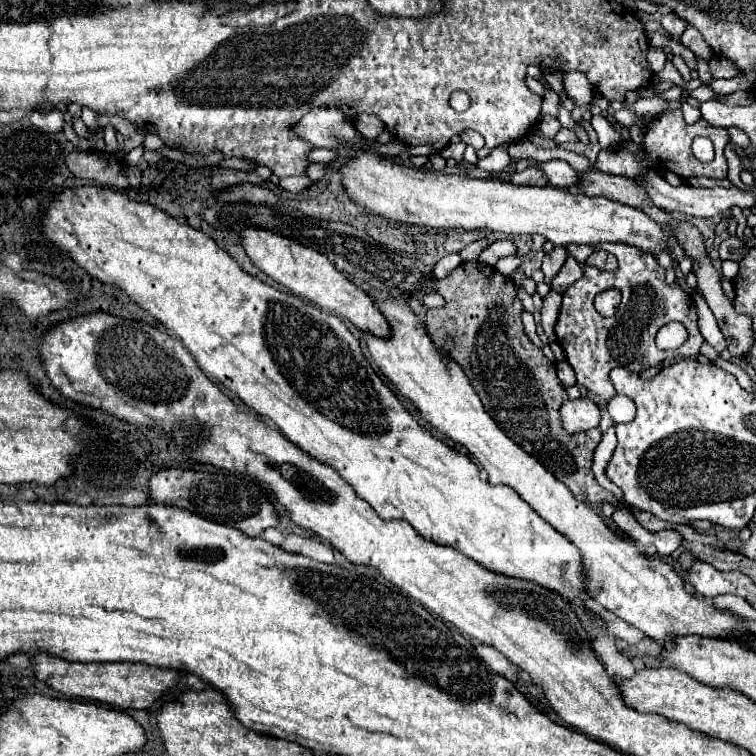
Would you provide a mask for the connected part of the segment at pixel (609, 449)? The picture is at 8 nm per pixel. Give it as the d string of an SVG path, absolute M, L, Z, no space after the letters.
M612 425L612 427L608 429L608 433L602 437L602 441L600 441L600 445L596 447L596 451L594 451L594 477L596 477L598 485L602 485L604 489L612 491L612 495L616 497L616 501L624 505L622 491L618 491L616 485L612 485L610 479L606 479L606 471L604 471L604 467L608 465L608 461L610 461L610 457L612 457L612 453L614 453L614 447L616 447L616 433L614 433L614 425Z

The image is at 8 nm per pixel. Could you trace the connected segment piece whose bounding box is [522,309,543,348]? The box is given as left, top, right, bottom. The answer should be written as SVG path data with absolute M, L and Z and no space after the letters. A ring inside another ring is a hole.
M524 309L522 313L522 321L526 335L537 347L541 348L543 343L537 335L536 324L533 315Z

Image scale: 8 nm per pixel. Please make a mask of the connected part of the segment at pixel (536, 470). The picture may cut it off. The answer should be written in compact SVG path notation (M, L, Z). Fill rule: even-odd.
M374 291L370 293L392 327L390 339L366 335L368 349L378 369L408 401L412 401L426 425L444 433L456 445L464 447L472 459L476 459L476 463L488 473L490 485L502 483L512 487L546 523L556 527L582 551L588 591L604 609L612 611L616 617L662 643L672 643L676 637L690 633L730 641L740 641L752 635L744 623L744 617L728 609L718 609L702 595L688 593L684 579L672 565L660 557L644 555L636 545L618 537L594 509L578 501L562 481L542 467L542 463L538 463L520 445L506 437L486 413L480 397L472 389L460 365L448 363L434 347L422 319L396 299L380 297Z

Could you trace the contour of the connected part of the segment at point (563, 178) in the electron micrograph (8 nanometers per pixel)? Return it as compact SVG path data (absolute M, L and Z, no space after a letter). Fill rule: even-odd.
M554 159L554 161L546 161L540 163L540 169L546 173L548 183L554 187L576 187L576 183L580 183L580 175L578 171L574 171L566 161Z

